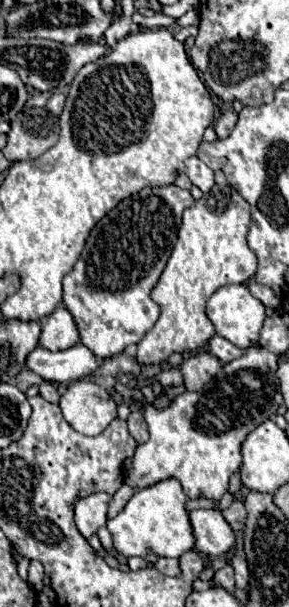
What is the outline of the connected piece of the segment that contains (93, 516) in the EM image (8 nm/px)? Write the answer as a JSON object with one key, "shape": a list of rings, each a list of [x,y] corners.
{"shape":[[[93,493],[93,495],[85,497],[85,499],[79,499],[79,503],[75,505],[75,523],[77,523],[79,533],[85,539],[95,535],[97,529],[105,525],[109,501],[111,501],[111,495]]]}

